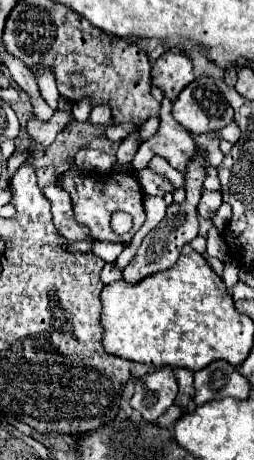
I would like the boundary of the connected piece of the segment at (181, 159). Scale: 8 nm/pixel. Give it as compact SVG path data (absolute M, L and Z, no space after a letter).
M163 98L159 130L157 130L157 134L153 134L151 140L147 140L139 146L139 150L131 162L133 168L147 168L147 164L153 156L161 156L175 170L179 170L185 176L187 164L195 160L195 156L197 156L195 142L193 142L191 134L179 122L175 122L175 118L171 116L171 106L173 104L167 98Z

